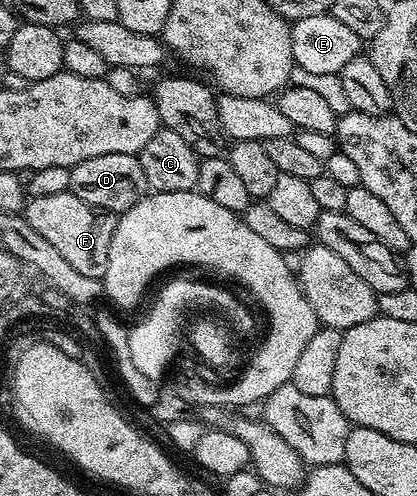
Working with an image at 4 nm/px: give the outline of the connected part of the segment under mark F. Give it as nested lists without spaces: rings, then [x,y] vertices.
[[[70,191],[60,194],[48,194],[45,197],[34,197],[25,203],[22,215],[28,220],[30,226],[34,228],[38,234],[42,234],[54,246],[58,253],[62,254],[70,265],[79,273],[89,278],[103,281],[106,274],[106,262],[110,258],[110,242],[113,240],[114,230],[116,229],[117,213],[107,212],[105,209],[95,208],[88,205],[82,199],[75,196]]]

